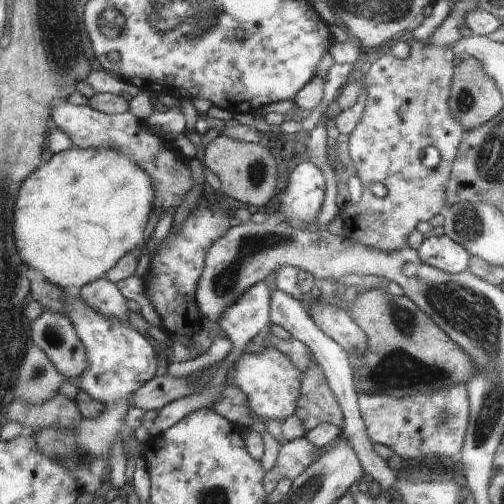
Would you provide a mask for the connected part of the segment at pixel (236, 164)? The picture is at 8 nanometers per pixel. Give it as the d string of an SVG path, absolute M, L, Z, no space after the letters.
M218 136L206 146L205 151L204 165L220 178L226 196L231 196L243 202L244 205L258 206L258 208L264 206L272 198L270 194L276 186L276 176L274 176L276 160L266 145L232 141L227 137Z

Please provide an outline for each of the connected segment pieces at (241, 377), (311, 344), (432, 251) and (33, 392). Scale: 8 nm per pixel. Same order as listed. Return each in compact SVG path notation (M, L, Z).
M266 347L260 354L244 352L231 372L233 386L239 387L246 394L248 404L256 415L262 419L268 419L268 422L264 422L268 427L271 426L272 420L282 421L283 424L286 419L296 413L302 376L301 368L295 365L288 355L275 347Z
M279 289L271 291L269 320L274 326L280 325L284 330L290 332L294 339L302 342L311 351L315 362L323 369L326 381L343 413L343 426L340 435L346 436L349 443L355 448L357 456L360 456L361 463L366 472L366 478L376 481L380 485L382 493L392 493L397 482L397 477L395 476L395 472L388 467L387 460L374 452L373 443L368 439L363 418L359 412L357 393L354 391L353 366L346 350L340 344L328 338L318 328L300 301L281 292Z
M445 235L426 236L417 251L425 263L446 273L467 271L472 260L472 254L465 247Z
M32 343L29 344L19 376L13 398L17 397L28 404L48 401L59 392L62 383L70 381L70 378L60 375L42 350Z

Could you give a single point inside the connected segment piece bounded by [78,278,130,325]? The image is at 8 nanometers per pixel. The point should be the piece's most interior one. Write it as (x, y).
(103, 295)

